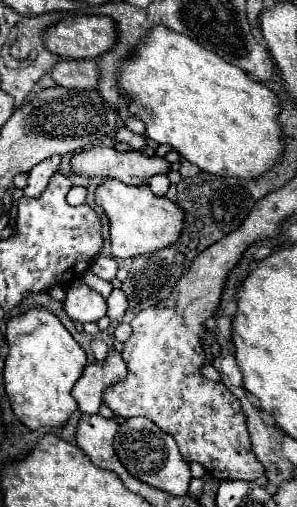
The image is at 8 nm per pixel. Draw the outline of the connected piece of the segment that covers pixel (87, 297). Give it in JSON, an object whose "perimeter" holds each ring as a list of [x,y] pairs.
{"perimeter":[[[75,282],[67,290],[65,312],[69,314],[71,320],[77,322],[97,322],[99,318],[105,316],[107,304],[105,298],[91,290],[85,282]]]}

